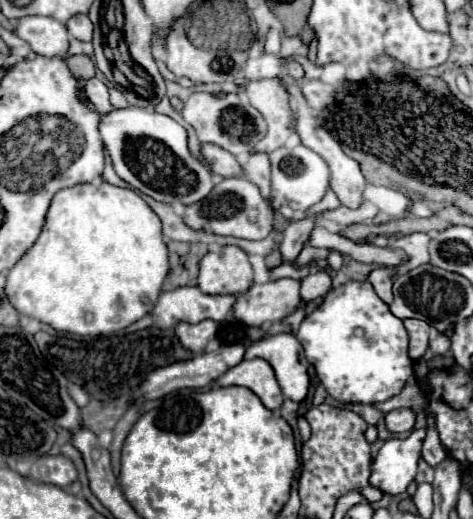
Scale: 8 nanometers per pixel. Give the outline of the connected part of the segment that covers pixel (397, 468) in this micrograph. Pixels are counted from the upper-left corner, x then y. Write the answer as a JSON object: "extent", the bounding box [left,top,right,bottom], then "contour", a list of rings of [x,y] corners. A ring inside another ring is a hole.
{"extent":[369,428,426,495],"contour":[[[420,428],[407,439],[385,441],[377,453],[377,461],[373,459],[369,485],[389,495],[403,495],[417,475],[417,461],[425,437],[426,428]]]}

